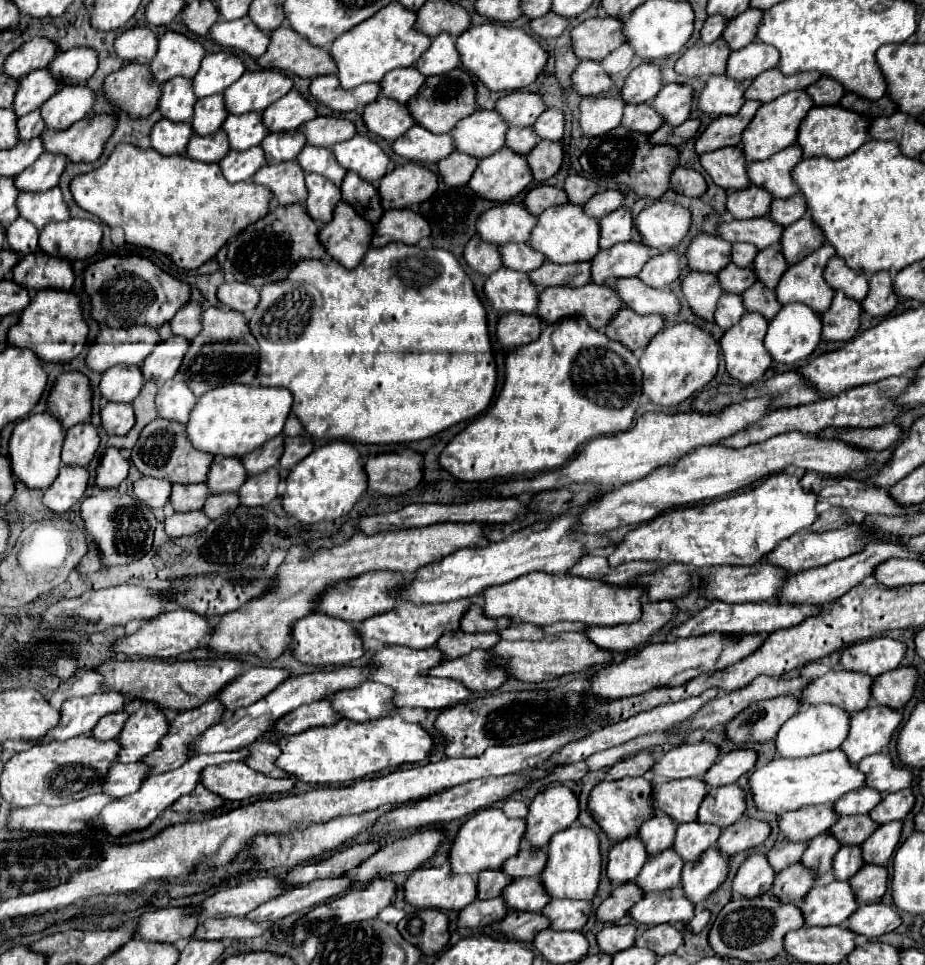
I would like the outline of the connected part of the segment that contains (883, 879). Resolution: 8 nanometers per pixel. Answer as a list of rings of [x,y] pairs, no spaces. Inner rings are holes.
[[[865,864],[863,870],[859,870],[859,874],[851,878],[859,904],[871,904],[871,902],[881,900],[881,896],[887,890],[887,880],[889,880],[889,874],[885,866]]]

